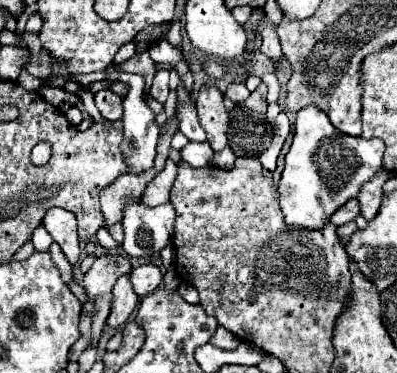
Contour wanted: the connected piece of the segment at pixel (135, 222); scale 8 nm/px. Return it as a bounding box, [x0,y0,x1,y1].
[121,200,175,258]

